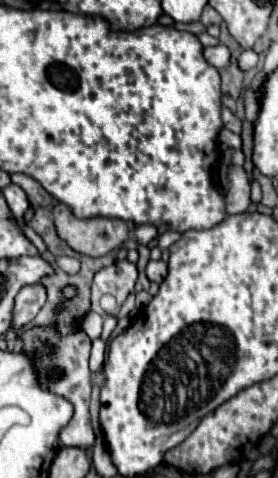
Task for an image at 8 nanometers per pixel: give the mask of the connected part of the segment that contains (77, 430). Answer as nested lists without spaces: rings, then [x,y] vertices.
[[[35,326],[35,328],[25,330],[21,334],[21,340],[23,340],[21,352],[31,356],[33,368],[37,372],[39,386],[57,394],[57,396],[63,396],[75,408],[69,424],[61,428],[59,440],[65,446],[79,446],[79,448],[87,450],[95,442],[95,434],[93,434],[93,428],[91,428],[91,422],[89,422],[89,398],[91,398],[89,352],[91,352],[91,338],[85,334],[83,328],[77,328],[77,330],[65,328],[65,332],[61,332],[57,326]]]

